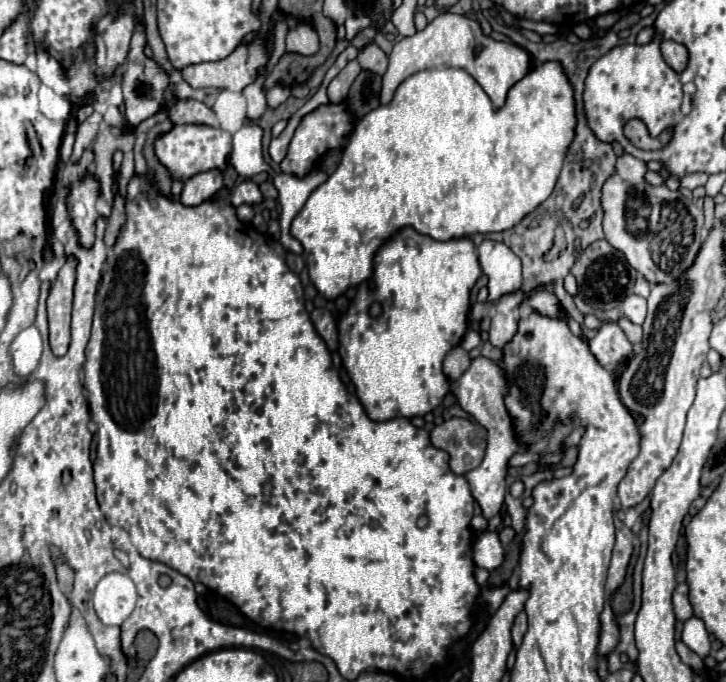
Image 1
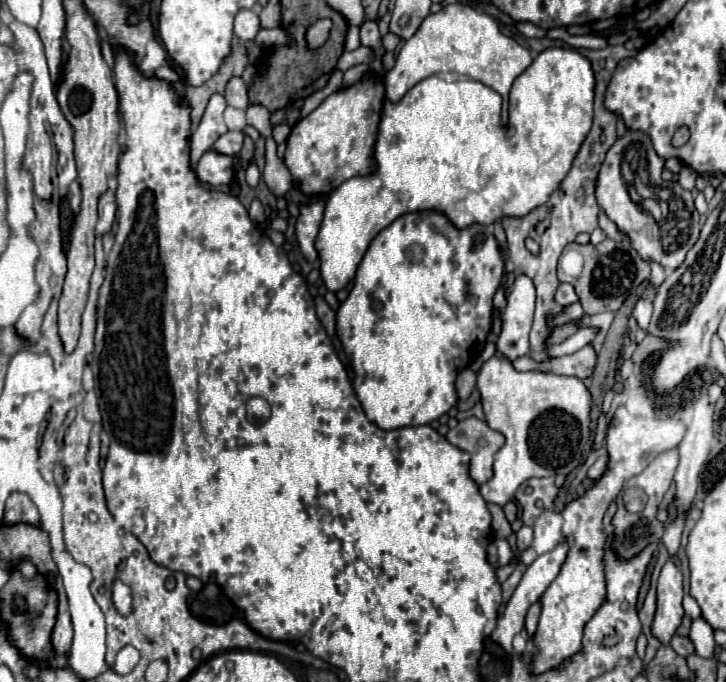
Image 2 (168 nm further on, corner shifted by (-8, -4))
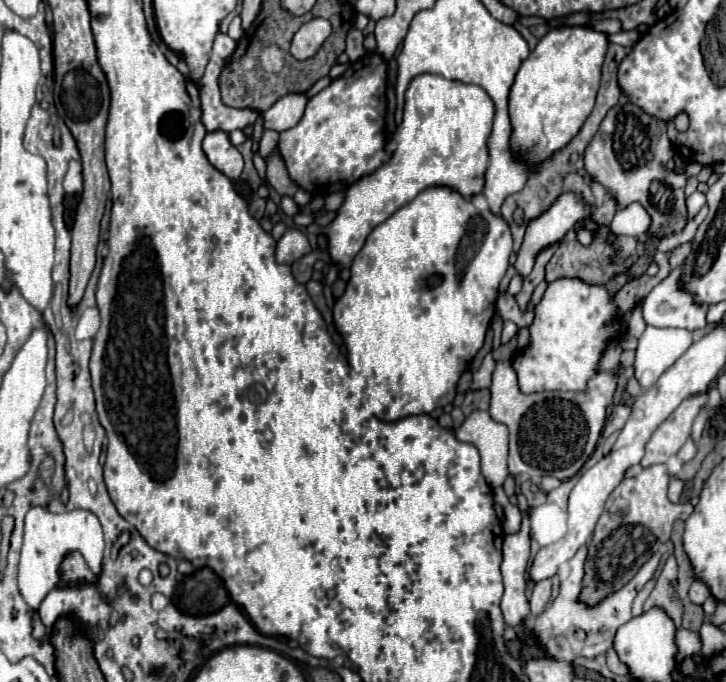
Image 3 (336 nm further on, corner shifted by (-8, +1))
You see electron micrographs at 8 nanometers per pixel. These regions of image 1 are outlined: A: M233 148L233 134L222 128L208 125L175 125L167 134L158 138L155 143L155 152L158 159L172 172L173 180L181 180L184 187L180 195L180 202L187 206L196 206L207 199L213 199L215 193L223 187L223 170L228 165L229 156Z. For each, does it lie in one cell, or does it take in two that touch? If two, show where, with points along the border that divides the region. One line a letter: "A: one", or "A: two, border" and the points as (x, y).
A: two, border (222, 170), (210, 167), (207, 170), (196, 171), (184, 182)

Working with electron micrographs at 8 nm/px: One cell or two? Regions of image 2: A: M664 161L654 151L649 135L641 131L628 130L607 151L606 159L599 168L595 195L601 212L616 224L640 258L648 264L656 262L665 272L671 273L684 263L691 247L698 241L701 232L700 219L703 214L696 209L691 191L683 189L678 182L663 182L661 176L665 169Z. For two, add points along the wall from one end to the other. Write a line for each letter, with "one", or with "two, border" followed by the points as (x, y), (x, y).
A: one

